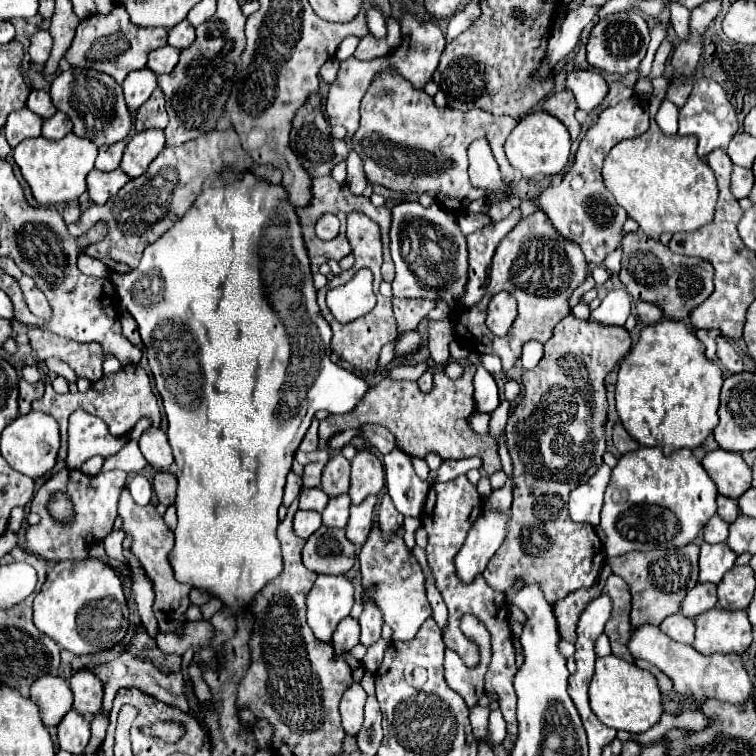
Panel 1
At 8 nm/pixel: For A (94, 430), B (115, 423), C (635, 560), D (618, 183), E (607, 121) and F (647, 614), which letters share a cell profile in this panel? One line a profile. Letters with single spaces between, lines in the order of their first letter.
A
B
C F
D
E

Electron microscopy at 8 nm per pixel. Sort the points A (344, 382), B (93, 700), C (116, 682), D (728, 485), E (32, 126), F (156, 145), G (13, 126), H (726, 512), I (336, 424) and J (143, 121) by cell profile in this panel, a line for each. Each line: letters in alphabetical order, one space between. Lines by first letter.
A
B
C
D
E G
F
H
I
J

